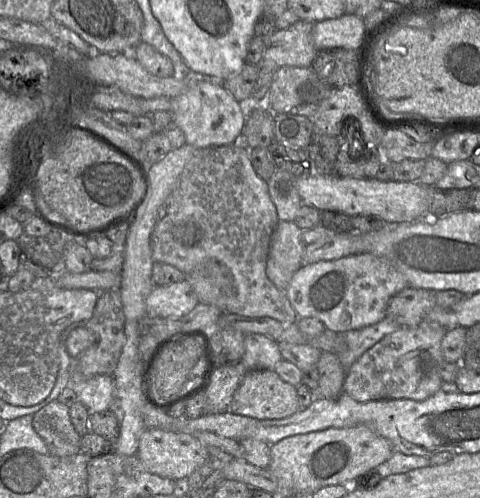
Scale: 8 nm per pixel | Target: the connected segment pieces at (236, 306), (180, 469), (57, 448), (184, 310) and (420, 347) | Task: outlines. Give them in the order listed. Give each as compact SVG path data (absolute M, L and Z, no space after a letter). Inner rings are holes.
M239 142L199 149L185 165L173 191L161 208L161 217L150 237L152 259L153 262L172 265L185 275L189 275L205 260L223 263L230 270L237 290L230 313L297 323L301 318L290 304L286 292L279 290L266 274L271 236L278 222L279 217L269 195L267 182L255 172L245 145Z
M150 428L139 438L137 456L147 471L174 481L187 478L210 458L206 448L190 433Z
M54 400L33 414L32 425L44 440L49 454L57 457L68 457L81 452L81 435L74 428L69 407L59 400Z
M190 282L154 286L146 299L146 316L181 319L199 303Z
M423 321L416 327L398 328L386 335L355 361L345 373L343 393L357 402L369 402L384 399L411 399L423 401L441 390L444 382L455 380L458 363L447 362L441 351L441 342L449 331L436 323Z

